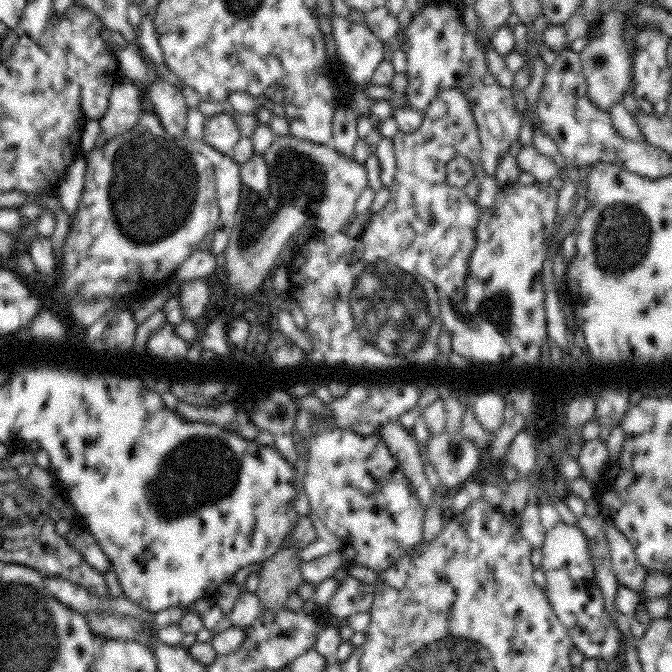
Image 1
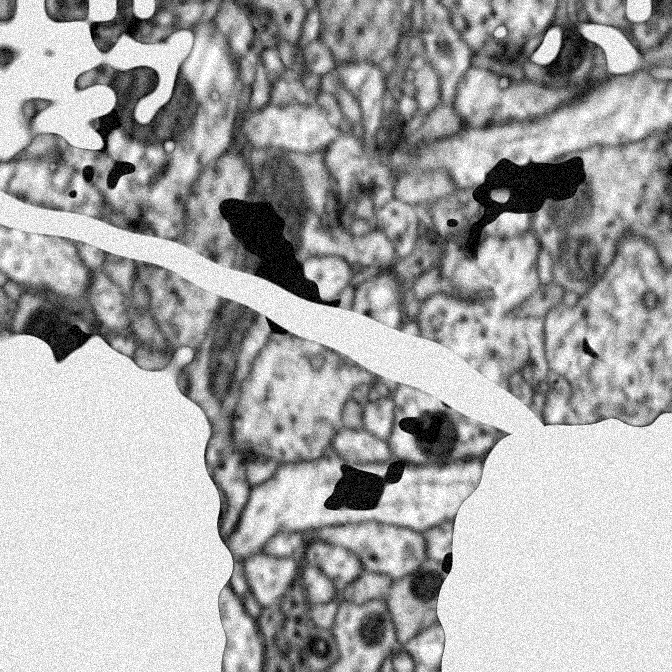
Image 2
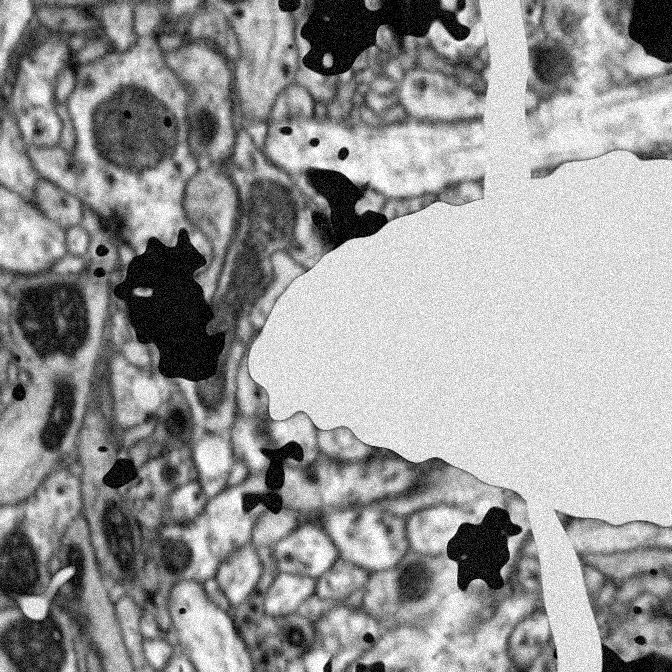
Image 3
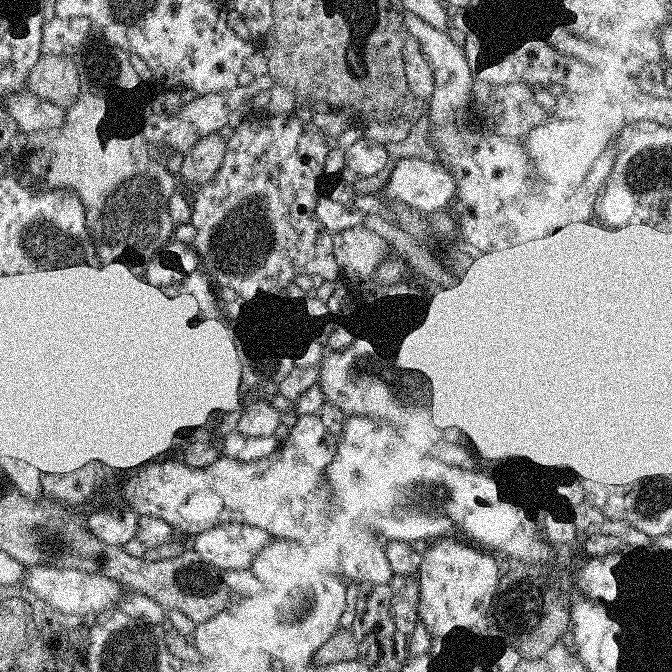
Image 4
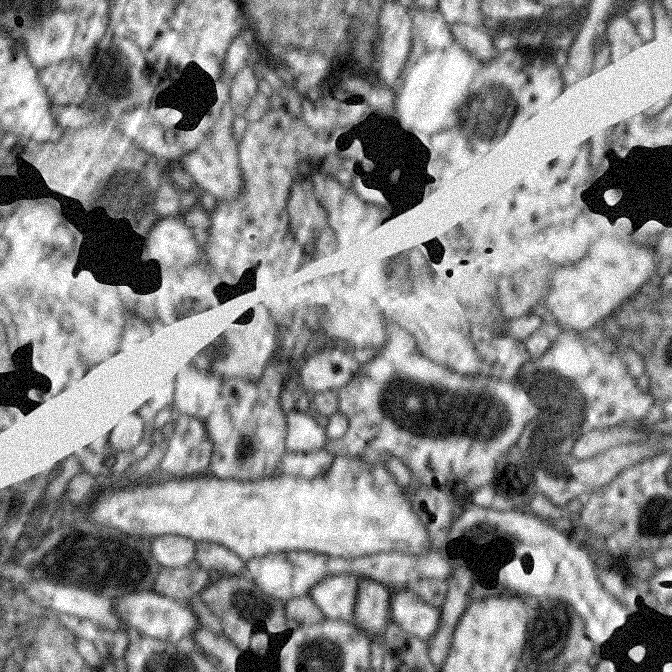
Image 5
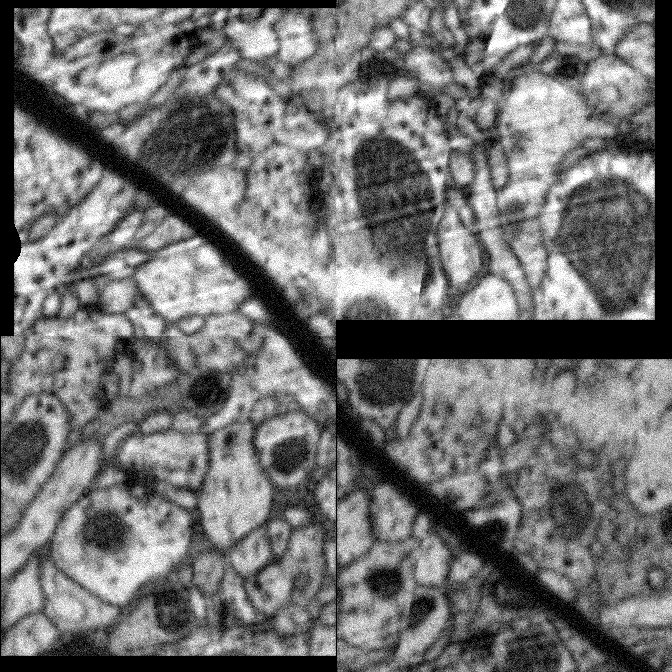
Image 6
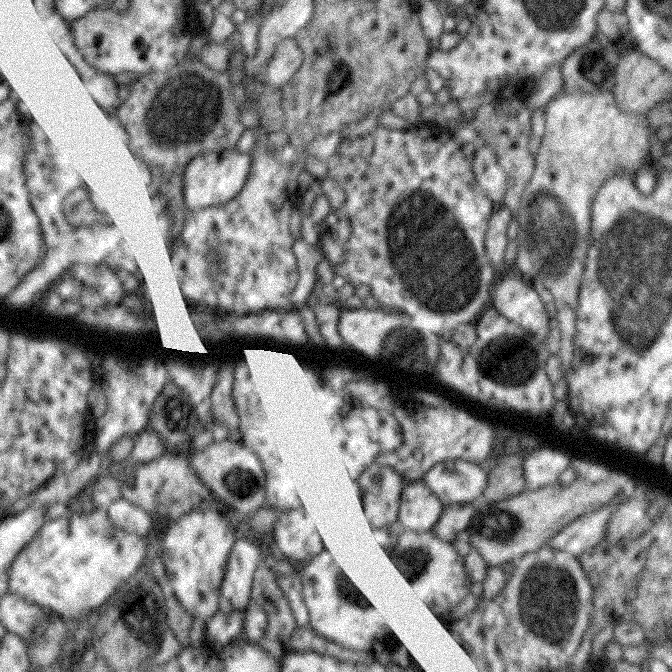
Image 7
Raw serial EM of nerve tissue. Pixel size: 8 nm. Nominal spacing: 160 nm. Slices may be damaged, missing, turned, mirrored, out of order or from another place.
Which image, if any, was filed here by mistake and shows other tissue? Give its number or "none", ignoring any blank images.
1

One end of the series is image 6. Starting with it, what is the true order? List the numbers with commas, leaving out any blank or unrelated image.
6, 7, 4, 5, 2, 3

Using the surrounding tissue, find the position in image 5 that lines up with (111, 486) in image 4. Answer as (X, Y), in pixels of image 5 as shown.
(153, 507)

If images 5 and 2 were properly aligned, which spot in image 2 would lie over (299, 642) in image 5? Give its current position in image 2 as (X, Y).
(393, 613)

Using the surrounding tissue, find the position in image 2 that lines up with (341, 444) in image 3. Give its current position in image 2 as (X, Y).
(345, 458)

